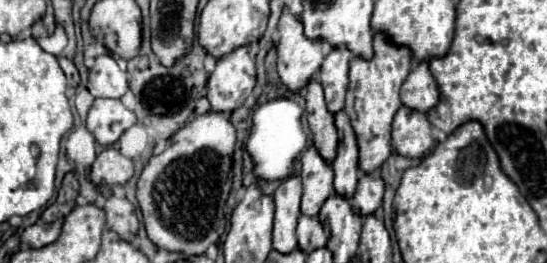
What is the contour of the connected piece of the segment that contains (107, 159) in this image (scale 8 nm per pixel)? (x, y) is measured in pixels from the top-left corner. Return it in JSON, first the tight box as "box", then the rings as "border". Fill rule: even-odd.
{"box":[91,147,133,185],"border":[[[109,147],[91,165],[91,181],[95,185],[125,185],[133,177],[133,161]]]}

